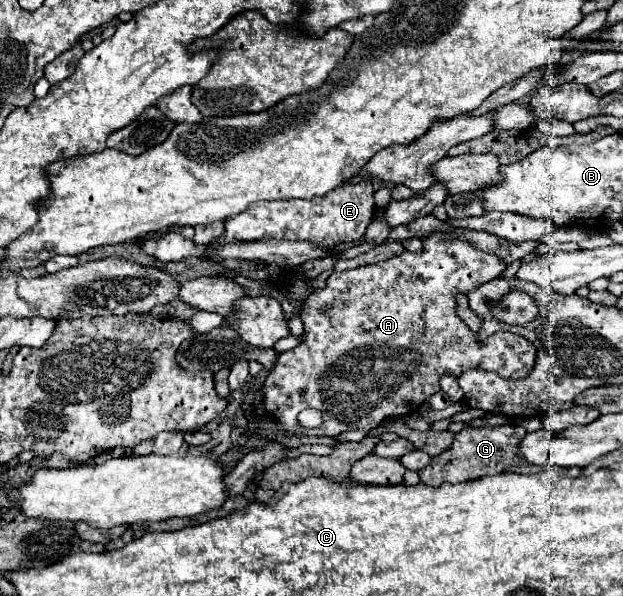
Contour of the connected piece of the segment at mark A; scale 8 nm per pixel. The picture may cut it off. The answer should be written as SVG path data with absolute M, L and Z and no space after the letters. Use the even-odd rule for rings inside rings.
M431 234L423 244L425 250L421 254L403 252L385 262L333 272L327 278L327 286L307 298L301 314L305 332L299 346L279 354L261 386L263 410L281 424L287 436L337 436L349 430L377 428L387 418L409 416L441 390L439 380L443 374L459 378L471 368L481 368L507 380L529 376L527 372L533 370L535 360L475 360L475 332L455 314L457 292L475 290L483 282L501 276L507 266L493 254L481 252L467 242L445 240L439 234ZM323 304L331 304L331 312L319 314L317 310L323 310ZM305 408L323 412L323 424L319 428L307 430L297 424L297 416Z

